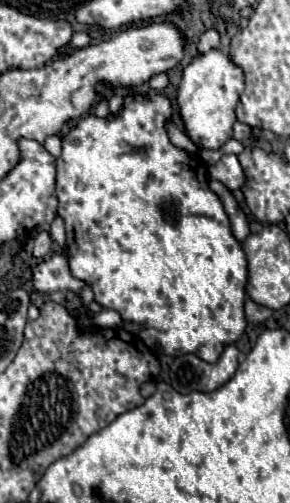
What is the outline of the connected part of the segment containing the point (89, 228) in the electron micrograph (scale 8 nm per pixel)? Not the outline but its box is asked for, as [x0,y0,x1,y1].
[55,95,247,363]

